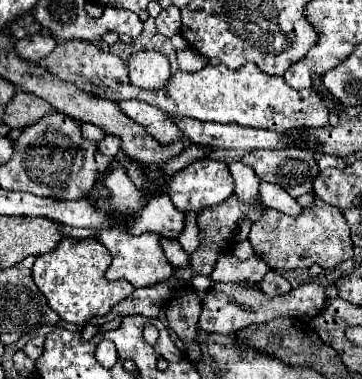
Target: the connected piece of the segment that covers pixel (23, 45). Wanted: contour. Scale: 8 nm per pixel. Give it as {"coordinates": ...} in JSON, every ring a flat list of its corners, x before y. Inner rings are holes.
{"coordinates":[[32,35,16,41,16,53,22,59,28,59,32,63,38,63,44,55,48,55,56,47,56,39,50,35]]}

